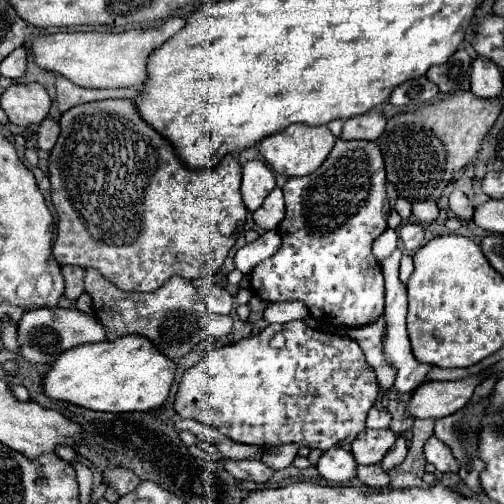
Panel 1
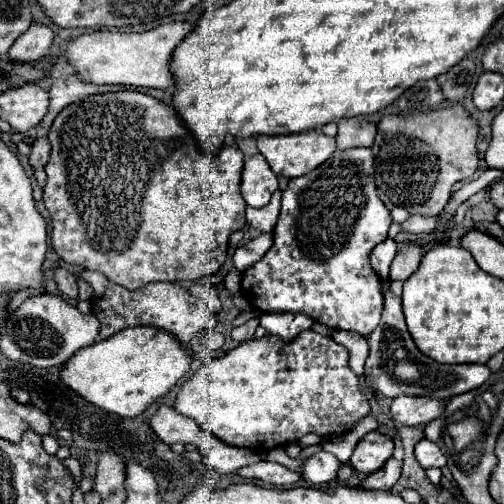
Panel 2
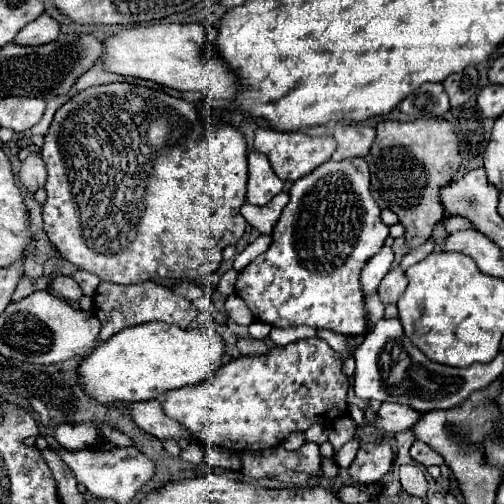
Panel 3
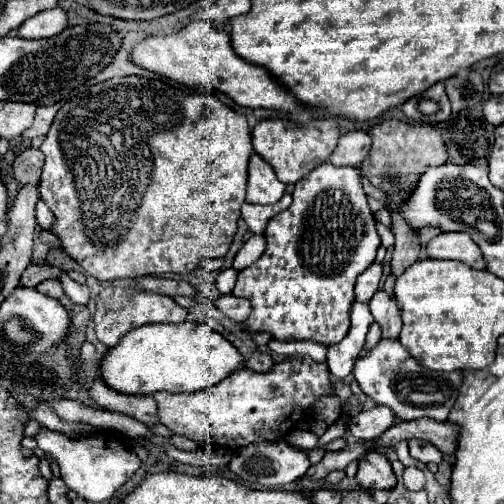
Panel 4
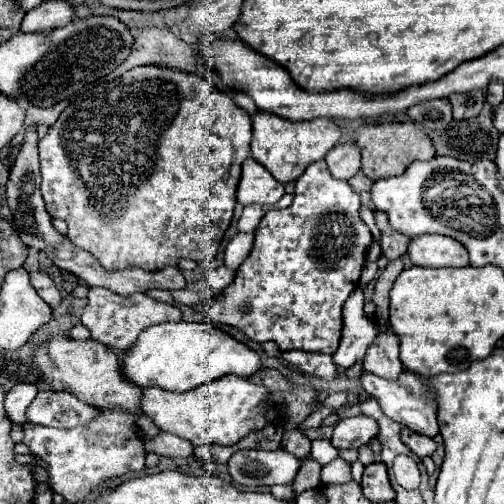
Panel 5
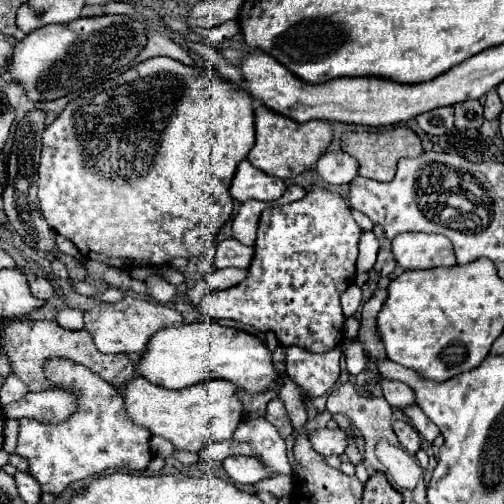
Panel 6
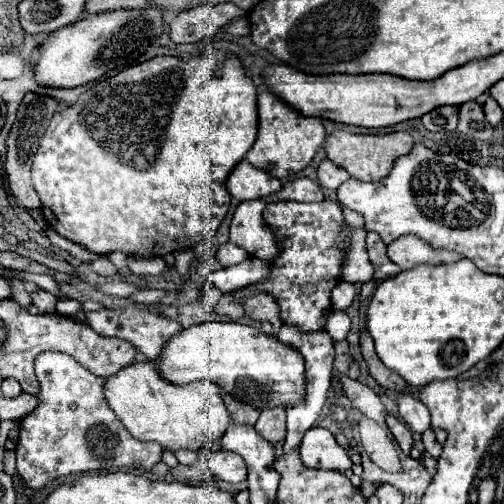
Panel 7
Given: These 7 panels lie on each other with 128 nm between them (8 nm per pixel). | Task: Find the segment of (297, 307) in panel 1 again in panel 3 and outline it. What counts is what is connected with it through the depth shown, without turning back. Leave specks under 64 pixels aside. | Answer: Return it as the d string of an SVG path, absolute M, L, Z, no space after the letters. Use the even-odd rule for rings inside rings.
M272 328L270 332L270 340L274 346L288 346L288 344L294 344L298 340L306 340L306 338L312 338L316 336L316 330L314 328Z

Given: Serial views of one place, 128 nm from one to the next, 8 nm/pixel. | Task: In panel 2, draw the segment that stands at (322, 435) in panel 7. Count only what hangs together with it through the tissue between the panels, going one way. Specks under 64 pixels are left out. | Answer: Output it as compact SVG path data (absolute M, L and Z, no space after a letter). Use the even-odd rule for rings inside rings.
M400 396L392 402L390 416L396 424L418 426L428 424L436 416L440 416L440 408L444 408L442 400L420 400L418 396Z

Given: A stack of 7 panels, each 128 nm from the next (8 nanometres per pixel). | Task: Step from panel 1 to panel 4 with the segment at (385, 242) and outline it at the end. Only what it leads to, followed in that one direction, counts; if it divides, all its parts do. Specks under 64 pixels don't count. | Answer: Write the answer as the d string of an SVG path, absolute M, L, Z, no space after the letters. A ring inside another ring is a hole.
M380 264L368 266L368 270L364 270L356 280L356 300L368 302L380 288L380 278L382 278L382 266Z

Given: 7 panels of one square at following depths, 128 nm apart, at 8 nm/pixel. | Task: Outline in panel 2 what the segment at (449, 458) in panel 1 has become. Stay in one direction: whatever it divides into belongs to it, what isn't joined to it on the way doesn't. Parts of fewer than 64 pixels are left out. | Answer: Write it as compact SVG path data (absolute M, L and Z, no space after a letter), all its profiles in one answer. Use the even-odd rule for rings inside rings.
M422 438L416 444L414 454L416 454L416 460L420 462L420 466L424 470L428 470L428 468L444 468L446 466L446 460L444 460L444 454L440 452L440 448L436 448L436 444L432 444L426 438Z

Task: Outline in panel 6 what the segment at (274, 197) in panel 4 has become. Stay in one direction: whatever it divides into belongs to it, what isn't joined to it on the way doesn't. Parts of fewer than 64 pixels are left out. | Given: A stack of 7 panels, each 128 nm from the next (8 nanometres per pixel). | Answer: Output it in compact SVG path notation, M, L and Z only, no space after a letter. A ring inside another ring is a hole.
M248 160L240 162L230 186L230 194L238 202L246 202L250 198L272 202L280 198L284 190L286 190L286 184L280 178L264 174L262 170L254 168Z

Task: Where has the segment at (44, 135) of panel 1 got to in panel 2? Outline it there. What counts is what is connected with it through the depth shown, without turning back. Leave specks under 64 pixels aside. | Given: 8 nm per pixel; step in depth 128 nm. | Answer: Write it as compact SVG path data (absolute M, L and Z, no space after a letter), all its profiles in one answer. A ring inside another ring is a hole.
M38 138L34 144L32 144L32 152L30 152L30 166L32 168L44 168L46 162L50 158L50 144L46 138Z

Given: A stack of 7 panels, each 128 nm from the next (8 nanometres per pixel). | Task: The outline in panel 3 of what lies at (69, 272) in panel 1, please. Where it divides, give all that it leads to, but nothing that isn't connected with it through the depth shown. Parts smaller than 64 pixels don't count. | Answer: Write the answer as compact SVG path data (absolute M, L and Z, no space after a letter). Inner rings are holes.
M56 276L50 284L48 284L48 290L52 290L56 296L60 296L60 298L66 298L66 300L72 300L72 302L76 302L76 300L80 300L82 298L82 290L80 290L80 286L70 278L70 276Z

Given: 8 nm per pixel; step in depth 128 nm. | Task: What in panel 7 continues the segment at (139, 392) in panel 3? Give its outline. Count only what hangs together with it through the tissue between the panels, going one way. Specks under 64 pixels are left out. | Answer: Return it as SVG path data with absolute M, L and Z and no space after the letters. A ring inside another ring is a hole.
M204 322L204 324L196 324L182 330L164 348L158 370L172 384L190 384L196 380L210 380L222 390L226 390L230 396L234 396L236 400L246 402L260 412L268 408L276 408L276 406L282 406L282 408L298 406L306 400L306 368L304 368L304 358L300 356L300 352L296 348L290 348L288 344L282 344L278 338L260 332L254 326L244 326L236 322Z

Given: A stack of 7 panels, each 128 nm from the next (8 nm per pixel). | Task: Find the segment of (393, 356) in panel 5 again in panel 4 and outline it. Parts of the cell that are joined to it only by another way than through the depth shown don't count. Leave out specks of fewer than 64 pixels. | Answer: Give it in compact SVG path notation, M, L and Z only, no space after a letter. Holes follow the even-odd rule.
M378 290L372 300L368 302L376 322L380 324L382 328L382 340L398 340L398 334L400 334L400 328L402 328L402 320L400 320L400 312L398 312L398 306L394 302L392 296L388 296L384 290Z

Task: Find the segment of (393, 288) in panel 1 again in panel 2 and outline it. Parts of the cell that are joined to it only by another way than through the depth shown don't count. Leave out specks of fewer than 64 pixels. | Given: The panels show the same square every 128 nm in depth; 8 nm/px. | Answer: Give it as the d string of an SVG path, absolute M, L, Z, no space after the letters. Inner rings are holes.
M388 296L384 298L384 312L380 318L380 324L376 330L366 338L370 346L370 354L364 364L364 376L366 384L374 388L376 394L382 394L386 398L398 398L398 396L428 396L428 398L438 398L438 400L450 400L458 394L470 392L484 384L490 378L490 368L486 364L440 364L424 356L412 336L408 334L404 314L402 314L402 304L400 298Z

